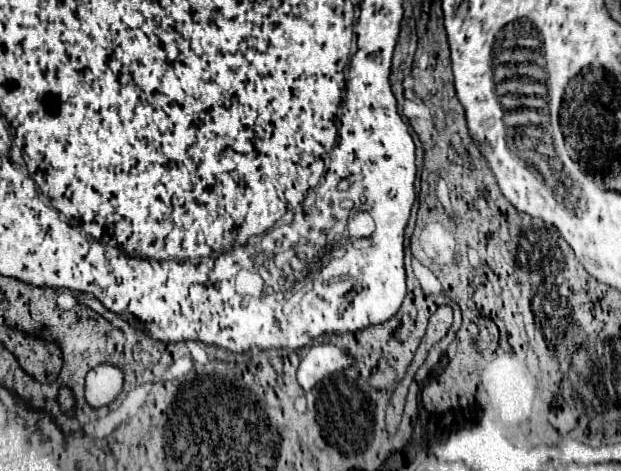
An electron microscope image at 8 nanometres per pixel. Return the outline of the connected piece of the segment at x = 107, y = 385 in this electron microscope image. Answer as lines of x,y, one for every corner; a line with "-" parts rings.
102,364
88,372
86,376
86,400
90,406
100,408
116,400
124,384
124,374
120,368

